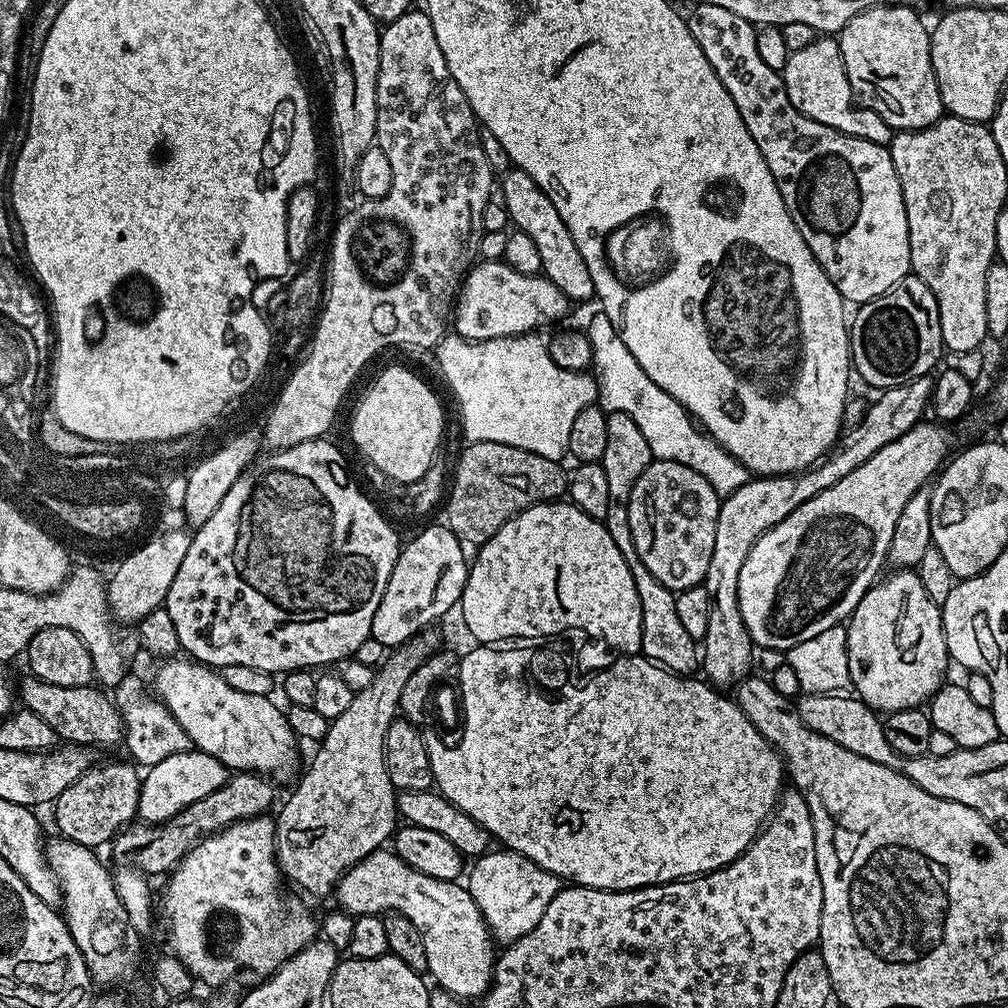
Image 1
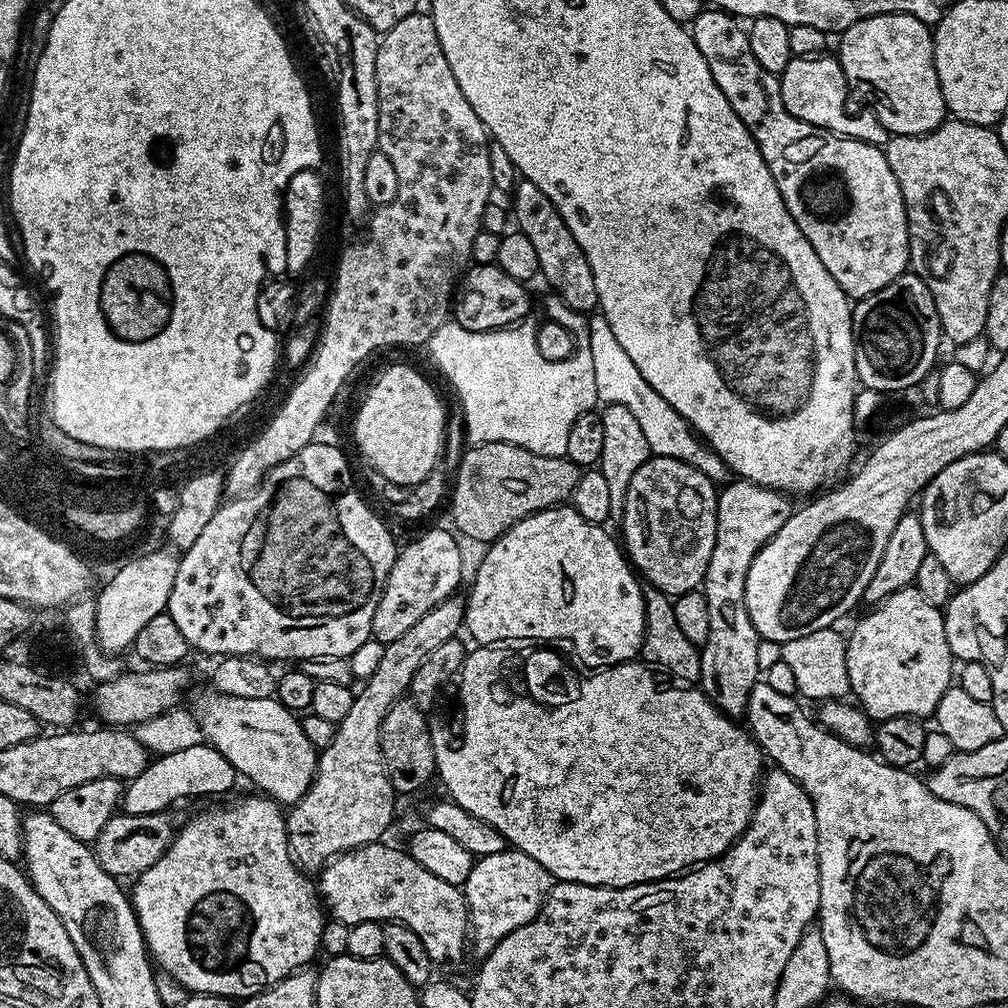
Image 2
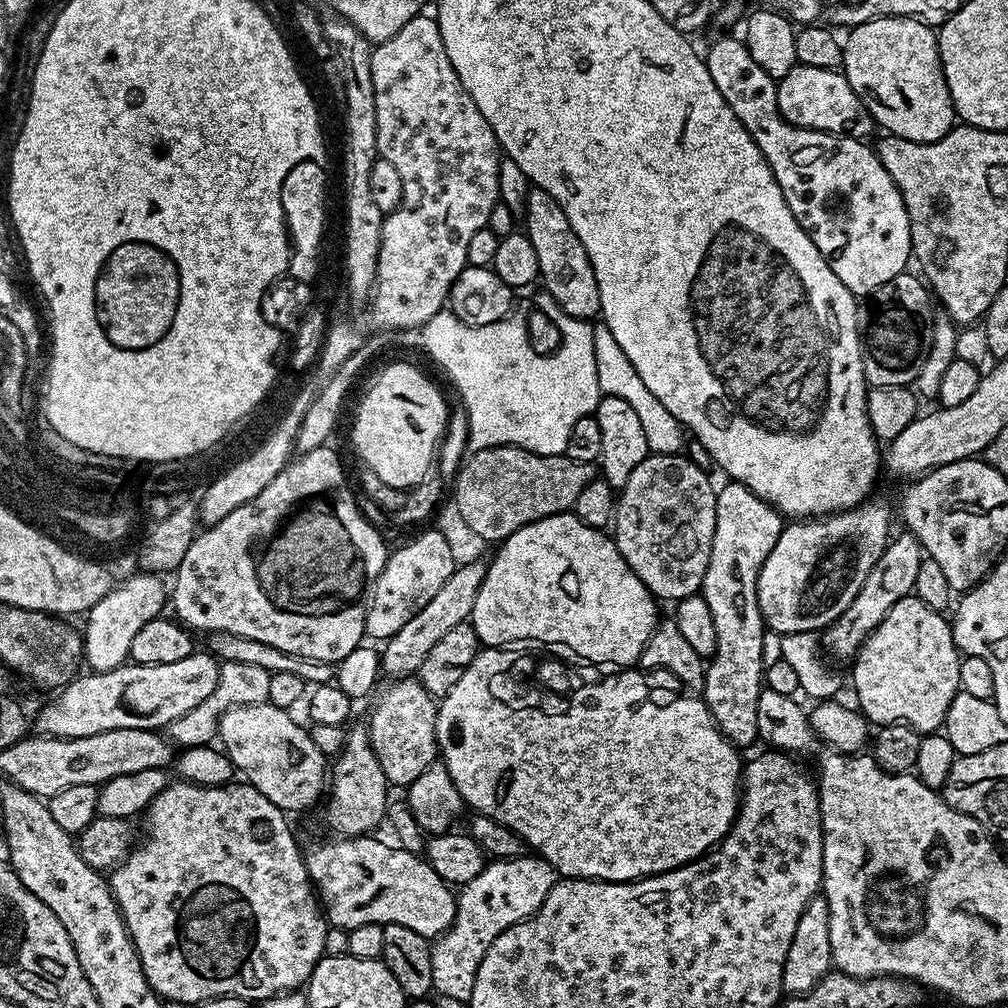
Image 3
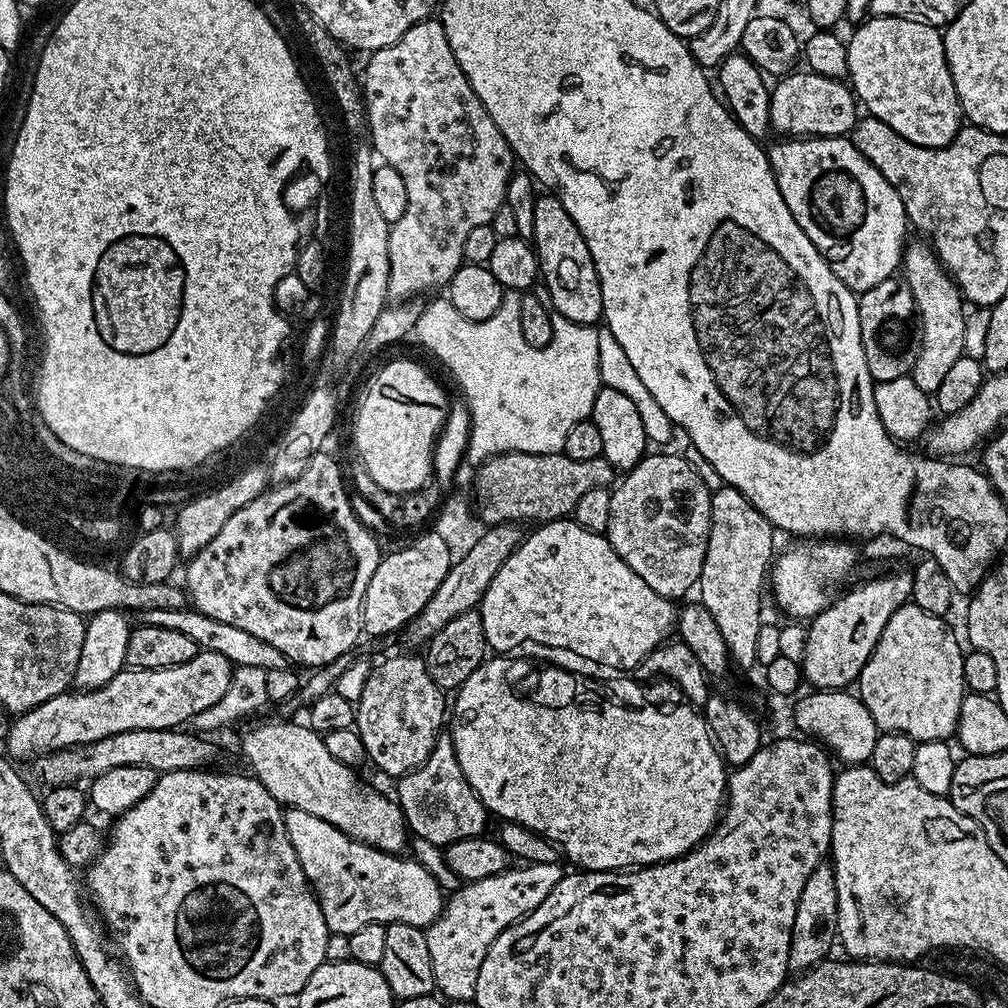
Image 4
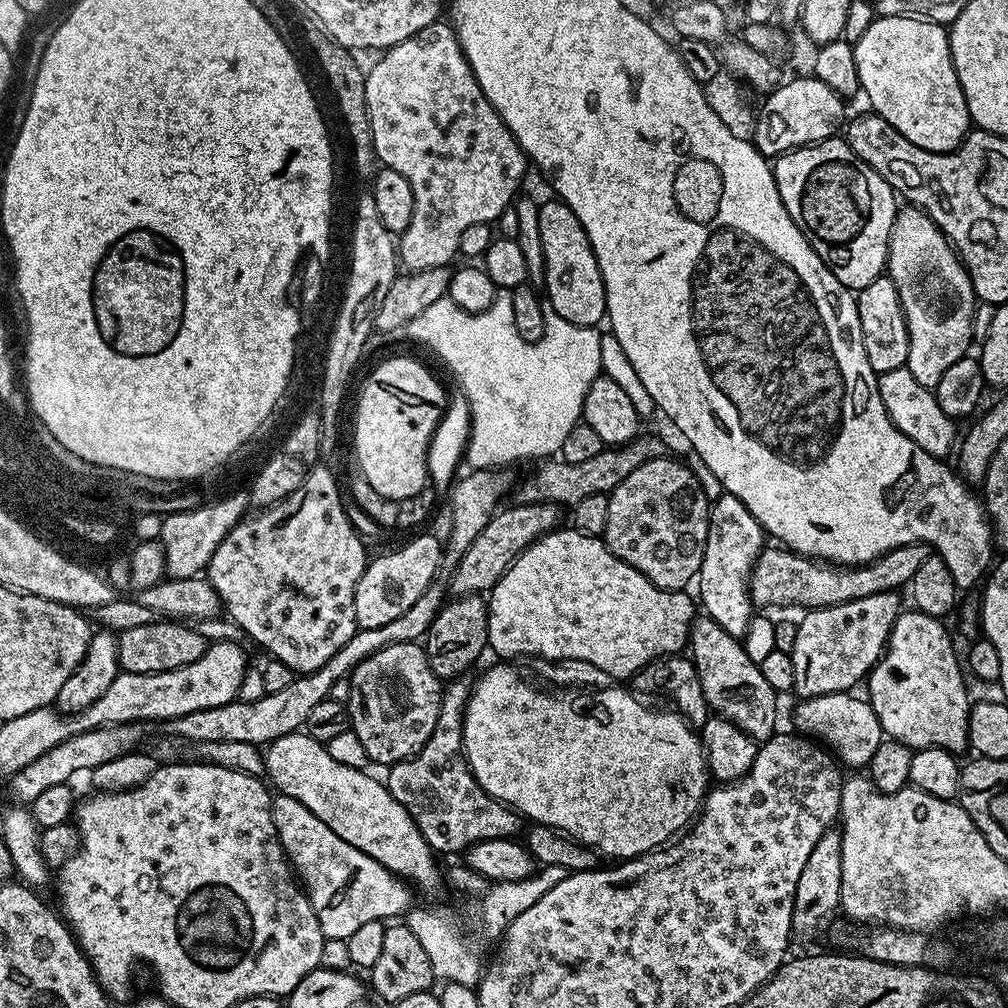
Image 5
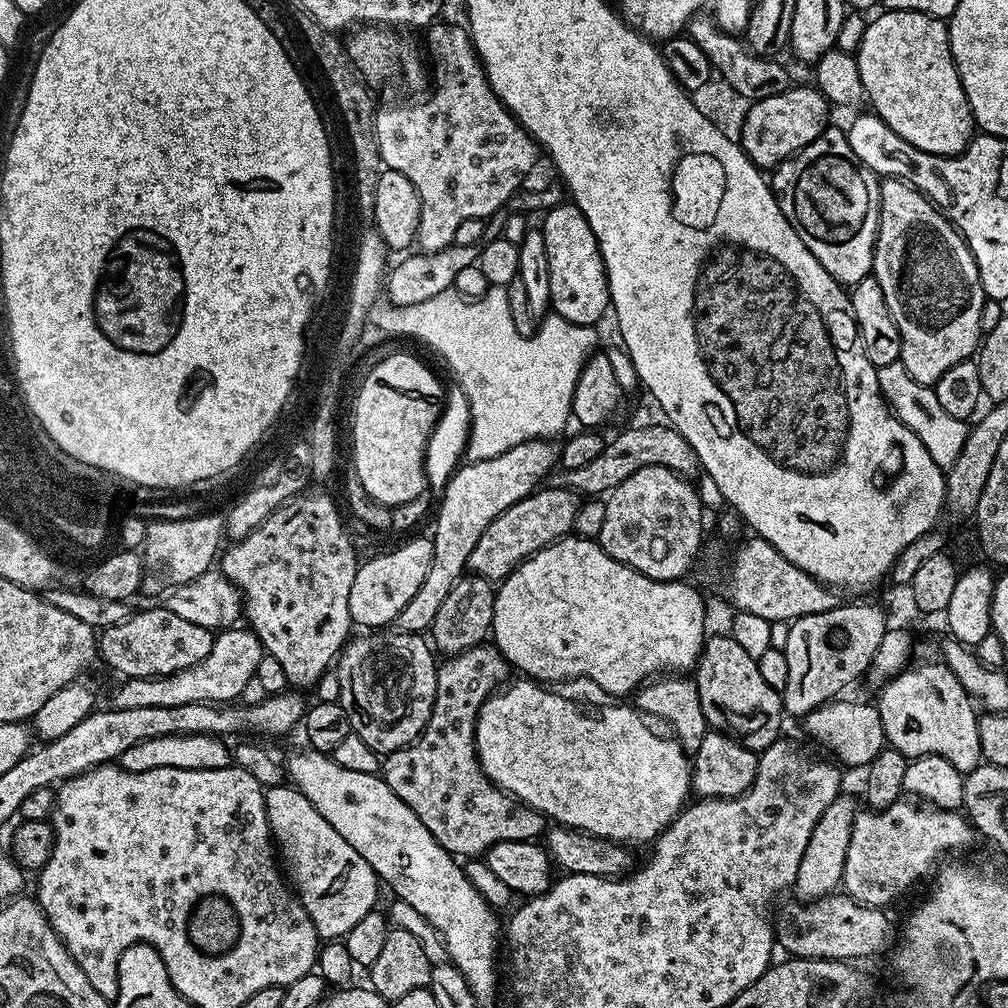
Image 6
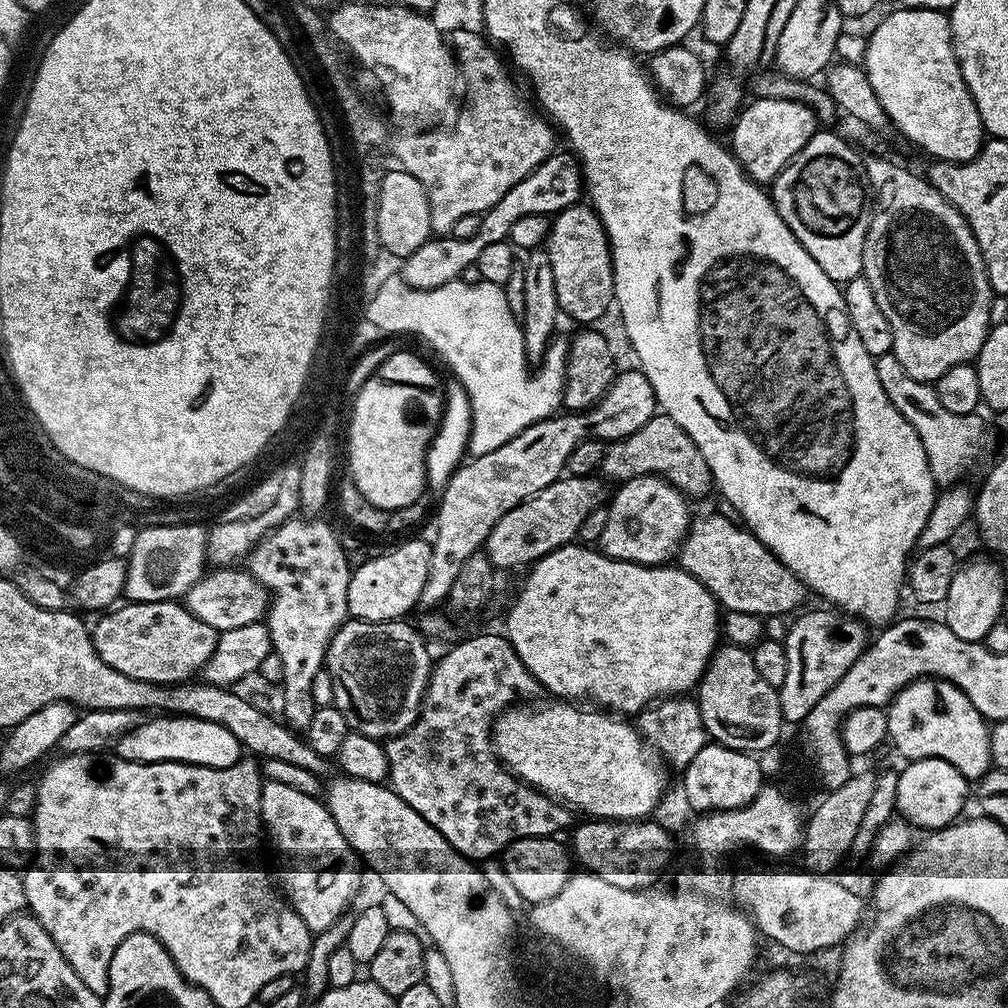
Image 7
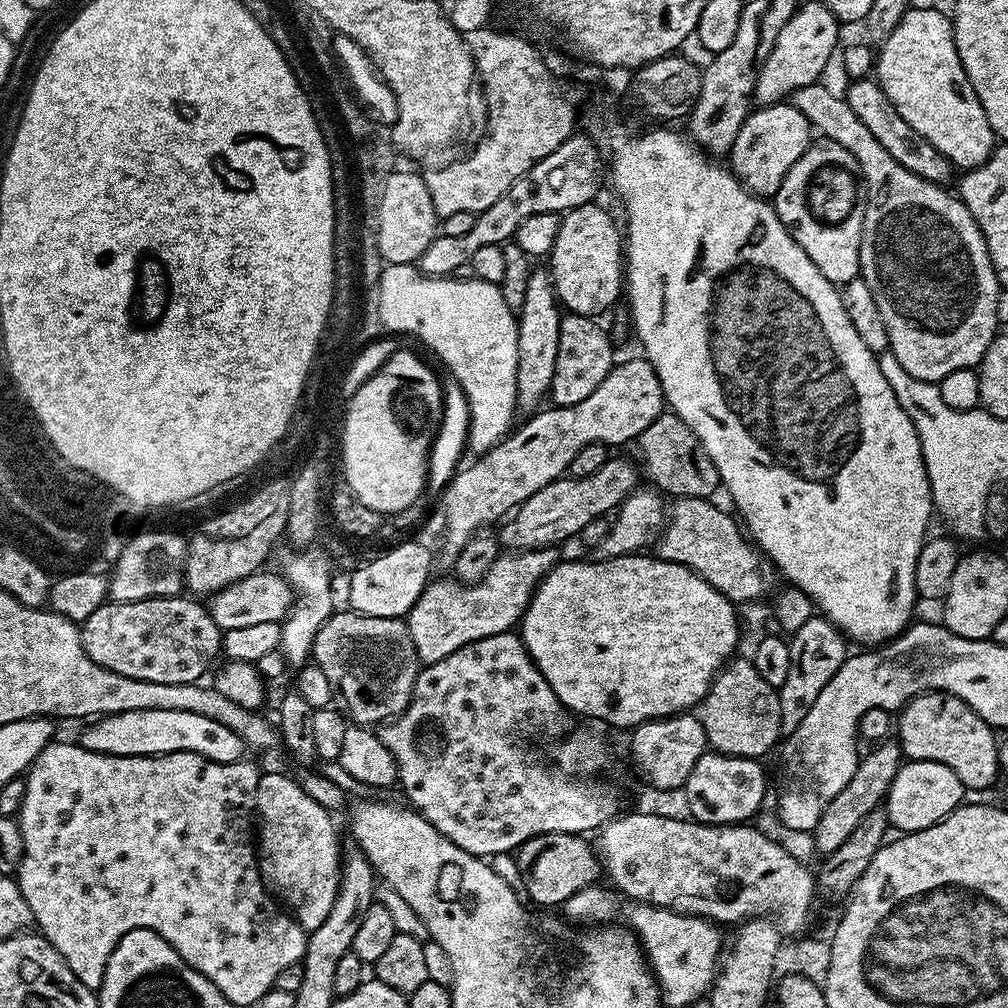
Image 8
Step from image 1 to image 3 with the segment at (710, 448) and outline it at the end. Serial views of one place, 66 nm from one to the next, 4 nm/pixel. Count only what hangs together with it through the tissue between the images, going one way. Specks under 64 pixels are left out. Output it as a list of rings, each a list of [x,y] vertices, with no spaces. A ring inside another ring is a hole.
[[[593,323],[592,333],[594,334],[594,358],[598,362],[598,386],[601,393],[614,398],[622,398],[622,402],[628,403],[636,411],[642,422],[642,431],[646,434],[649,453],[661,456],[679,453],[683,449],[680,447],[684,444],[686,432],[678,422],[678,418],[674,418],[674,414],[670,414],[670,410],[666,410],[666,406],[662,406],[662,402],[658,402],[658,398],[654,398],[654,394],[650,394],[646,382],[642,382],[642,378],[638,378],[638,370],[634,370],[630,358],[626,358],[626,354],[622,350],[622,346],[618,346],[614,334],[610,334],[608,324]]]

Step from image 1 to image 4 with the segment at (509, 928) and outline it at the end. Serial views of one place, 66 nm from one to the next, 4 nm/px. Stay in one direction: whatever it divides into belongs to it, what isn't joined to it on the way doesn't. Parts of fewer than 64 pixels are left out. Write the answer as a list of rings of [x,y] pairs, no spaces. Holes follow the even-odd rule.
[[[559,863],[510,866],[505,872],[494,874],[490,878],[465,883],[447,897],[440,916],[426,929],[426,946],[430,950],[430,962],[434,962],[436,992],[445,1001],[475,1000],[478,970],[482,970],[482,958],[486,958],[494,938],[498,938],[498,934],[502,934],[502,930],[506,930],[511,924],[518,923],[523,916],[542,906],[546,894],[550,894],[550,890],[554,890],[554,886],[558,886],[558,882],[566,875],[565,869],[560,867]]]

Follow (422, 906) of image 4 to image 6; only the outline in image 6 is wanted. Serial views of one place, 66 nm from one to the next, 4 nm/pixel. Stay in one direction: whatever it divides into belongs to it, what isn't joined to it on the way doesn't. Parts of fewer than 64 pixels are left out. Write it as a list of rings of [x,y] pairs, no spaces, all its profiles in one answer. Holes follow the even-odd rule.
[[[296,787],[267,789],[264,805],[268,815],[268,830],[282,857],[287,879],[299,896],[300,905],[306,910],[310,922],[314,922],[316,935],[324,942],[339,941],[350,930],[354,930],[360,919],[366,918],[366,914],[377,907],[376,895],[382,889],[382,884],[376,871],[370,866],[370,862],[366,862],[366,858],[362,858],[362,854],[358,854],[358,850],[354,850],[354,846],[350,846],[350,842],[346,842],[346,838],[342,838],[342,834],[338,834],[338,830],[334,830],[334,826],[330,826],[330,822],[326,822],[326,818],[322,818],[322,814],[318,814],[318,810],[314,810],[312,803]]]

